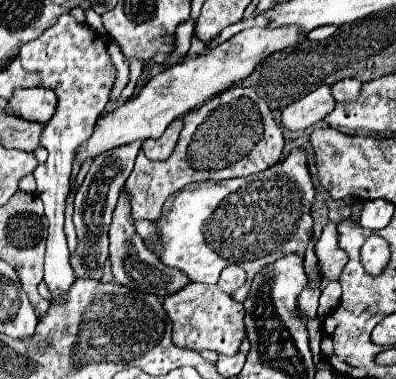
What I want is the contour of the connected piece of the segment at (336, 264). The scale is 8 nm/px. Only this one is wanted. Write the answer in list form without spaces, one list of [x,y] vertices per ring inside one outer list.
[[[329,221],[323,227],[321,239],[315,245],[315,253],[317,253],[321,275],[323,275],[319,289],[323,291],[331,281],[339,281],[339,275],[349,261],[349,255],[337,245],[337,225],[335,223]]]

